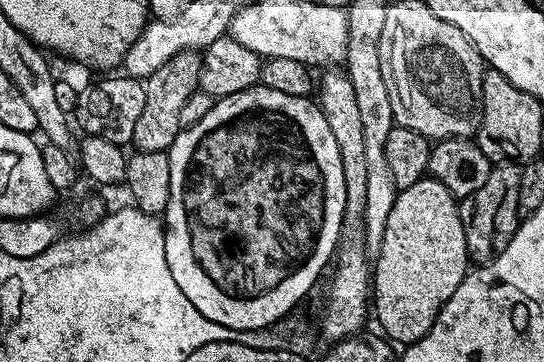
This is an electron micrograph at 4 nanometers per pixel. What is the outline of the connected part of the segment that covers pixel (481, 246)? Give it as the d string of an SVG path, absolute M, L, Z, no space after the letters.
M500 162L490 170L490 178L474 194L463 197L459 201L460 217L466 234L466 246L469 257L477 265L488 263L498 258L506 246L514 238L517 228L520 227L522 209L518 202L518 178L521 165L516 162Z

